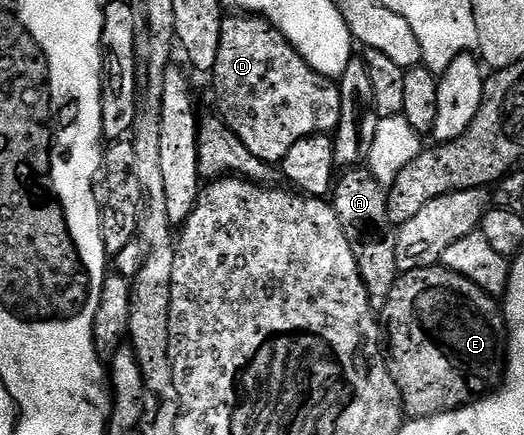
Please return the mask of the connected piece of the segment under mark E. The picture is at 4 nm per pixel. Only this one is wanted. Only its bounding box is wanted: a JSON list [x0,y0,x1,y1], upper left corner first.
[381,267,507,418]

